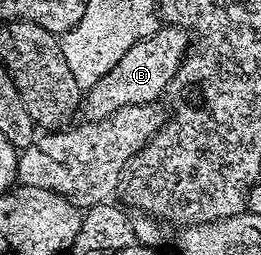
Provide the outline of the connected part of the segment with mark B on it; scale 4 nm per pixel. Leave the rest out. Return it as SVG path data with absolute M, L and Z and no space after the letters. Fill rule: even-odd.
M160 25L147 38L131 46L103 78L99 78L94 86L84 91L79 105L80 117L84 120L98 121L122 106L158 101L166 93L170 81L182 64L182 58L188 52L190 43L190 35L181 25Z

